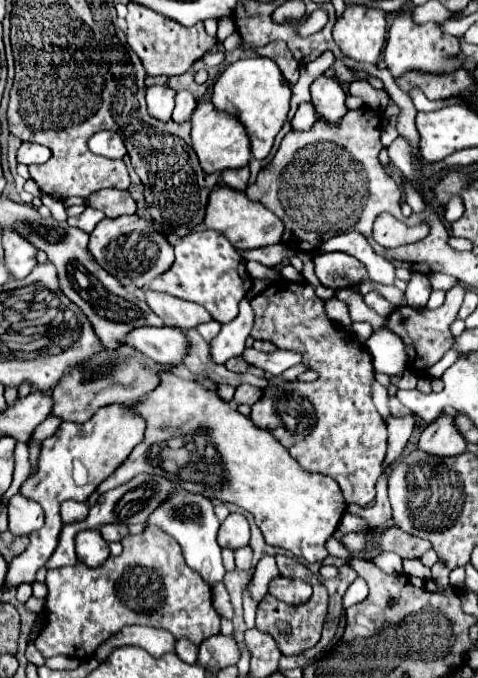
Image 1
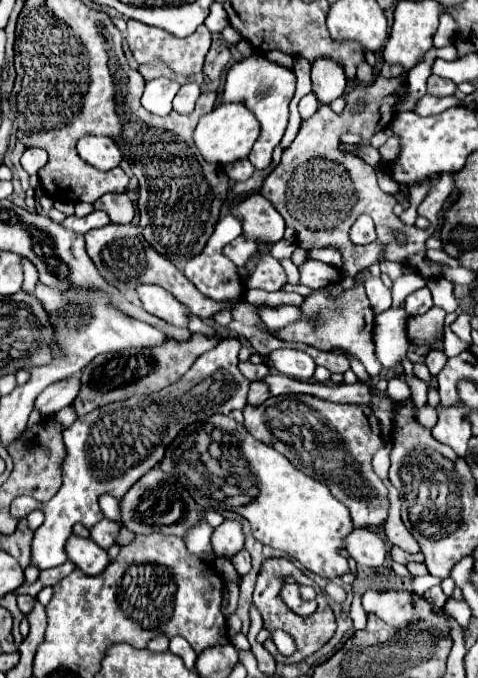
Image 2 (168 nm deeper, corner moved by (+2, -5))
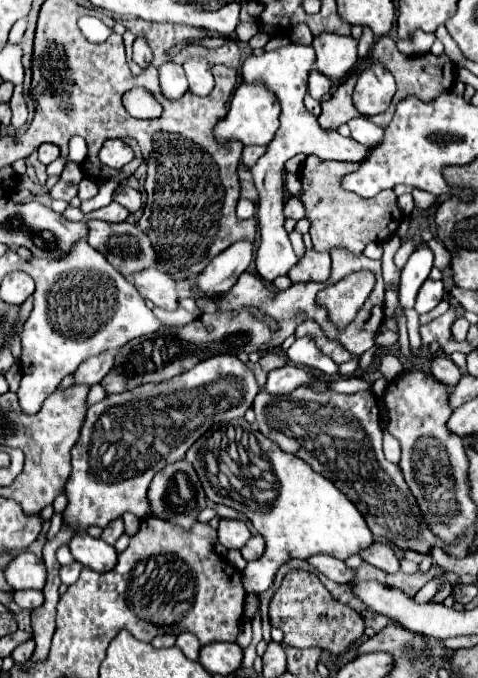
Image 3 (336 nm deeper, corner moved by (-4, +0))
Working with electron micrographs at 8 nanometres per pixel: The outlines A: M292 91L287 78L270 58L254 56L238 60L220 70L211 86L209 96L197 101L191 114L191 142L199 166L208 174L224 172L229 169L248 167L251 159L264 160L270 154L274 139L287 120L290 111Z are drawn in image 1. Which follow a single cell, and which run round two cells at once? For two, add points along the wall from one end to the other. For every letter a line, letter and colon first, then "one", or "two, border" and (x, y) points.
A: two, border (209, 95), (212, 106), (217, 111), (224, 111), (235, 117), (243, 126), (253, 158)

